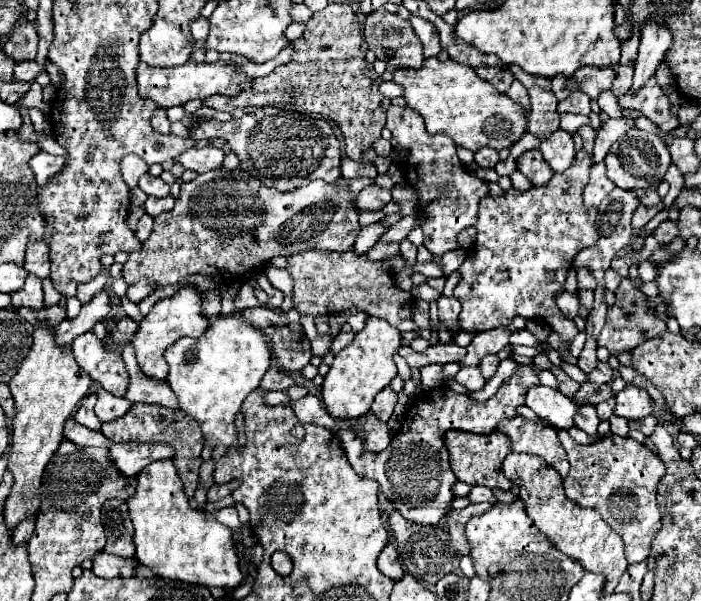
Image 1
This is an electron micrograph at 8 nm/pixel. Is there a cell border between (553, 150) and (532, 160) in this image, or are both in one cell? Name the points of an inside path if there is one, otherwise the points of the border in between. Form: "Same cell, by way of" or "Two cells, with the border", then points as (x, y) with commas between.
Two cells, with the border (539, 149), (543, 154), (544, 160), (549, 164), (549, 167), (552, 168), (552, 170), (555, 173)

